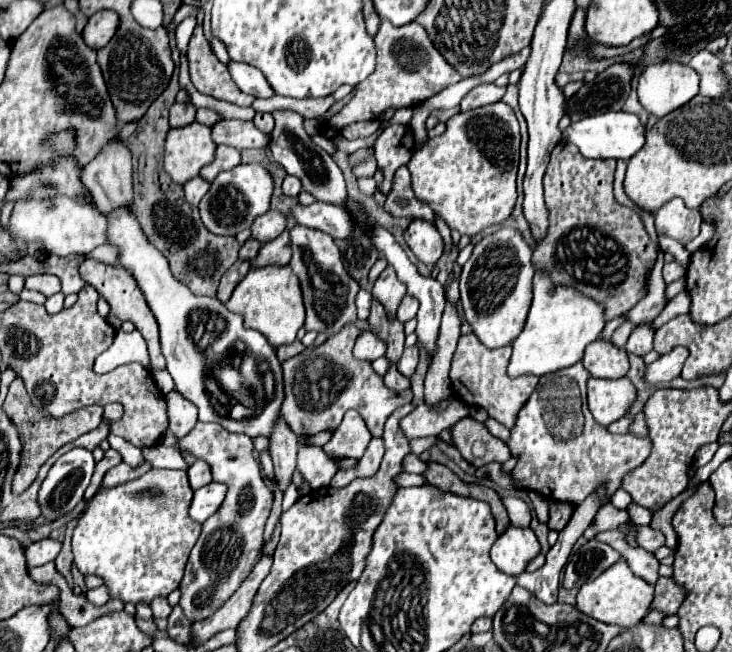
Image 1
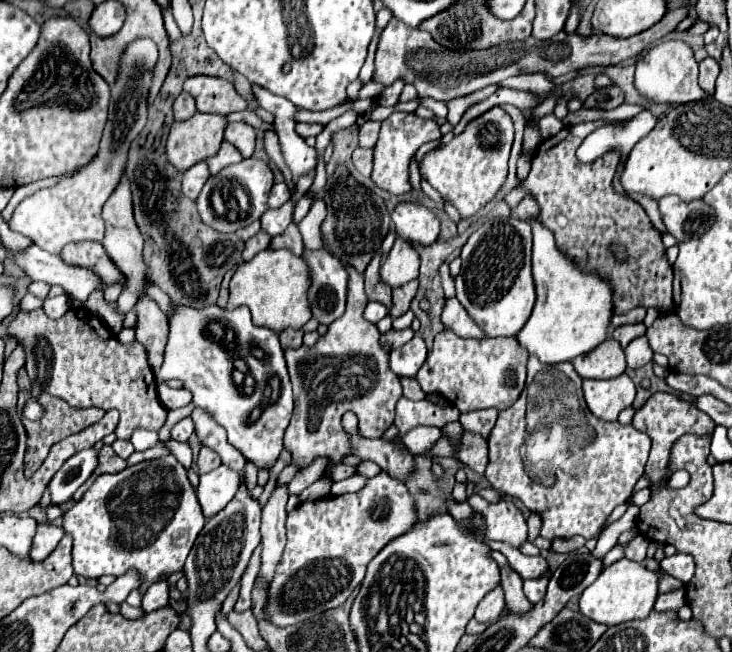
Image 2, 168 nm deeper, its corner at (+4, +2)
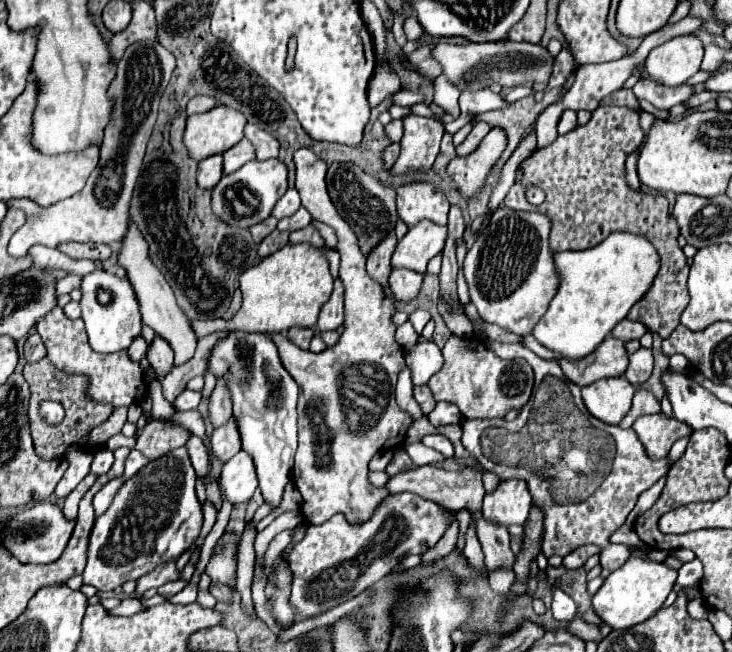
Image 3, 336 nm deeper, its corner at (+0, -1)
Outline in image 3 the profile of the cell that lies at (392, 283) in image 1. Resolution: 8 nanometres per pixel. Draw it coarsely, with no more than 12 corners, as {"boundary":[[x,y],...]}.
{"boundary":[[421,220],[399,240],[395,268],[425,272],[443,252],[447,226]]}

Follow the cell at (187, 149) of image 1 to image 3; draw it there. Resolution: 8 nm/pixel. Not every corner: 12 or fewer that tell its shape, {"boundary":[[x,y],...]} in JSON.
{"boundary":[[229,106],[189,116],[189,156],[199,162],[243,140],[247,118]]}

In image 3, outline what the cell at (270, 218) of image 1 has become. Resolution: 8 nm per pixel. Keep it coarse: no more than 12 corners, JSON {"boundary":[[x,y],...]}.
{"boundary":[[299,208],[293,216],[279,220],[279,230],[293,232],[311,222],[311,214]]}

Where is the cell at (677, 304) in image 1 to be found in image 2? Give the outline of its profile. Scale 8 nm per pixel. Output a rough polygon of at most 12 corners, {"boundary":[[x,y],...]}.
{"boundary":[[645,323],[621,325],[611,337],[627,347],[635,337],[645,335]]}

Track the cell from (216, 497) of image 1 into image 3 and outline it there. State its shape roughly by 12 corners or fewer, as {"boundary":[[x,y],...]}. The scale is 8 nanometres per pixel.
{"boundary":[[237,452],[221,472],[231,504],[251,500],[257,472],[247,452]]}

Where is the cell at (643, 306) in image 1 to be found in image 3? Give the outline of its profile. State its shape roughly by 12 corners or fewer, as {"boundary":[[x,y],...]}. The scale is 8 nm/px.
{"boundary":[[623,320],[611,330],[611,336],[629,342],[639,340],[647,328]]}

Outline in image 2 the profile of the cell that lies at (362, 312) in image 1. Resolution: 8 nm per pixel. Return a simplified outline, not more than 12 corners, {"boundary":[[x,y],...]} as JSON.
{"boundary":[[369,301],[363,317],[371,323],[387,315],[381,303]]}

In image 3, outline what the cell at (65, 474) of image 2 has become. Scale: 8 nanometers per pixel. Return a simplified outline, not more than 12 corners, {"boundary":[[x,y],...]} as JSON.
{"boundary":[[101,448],[91,472],[105,474],[113,464],[113,452]]}

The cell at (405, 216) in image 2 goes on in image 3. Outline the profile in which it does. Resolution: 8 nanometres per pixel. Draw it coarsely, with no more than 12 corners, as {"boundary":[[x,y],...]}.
{"boundary":[[429,182],[397,188],[397,214],[447,224],[445,192]]}

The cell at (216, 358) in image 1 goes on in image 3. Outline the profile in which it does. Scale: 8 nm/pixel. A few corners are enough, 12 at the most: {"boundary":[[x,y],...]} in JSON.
{"boundary":[[229,332],[225,376],[243,450],[277,508],[297,448],[299,387],[269,334]]}

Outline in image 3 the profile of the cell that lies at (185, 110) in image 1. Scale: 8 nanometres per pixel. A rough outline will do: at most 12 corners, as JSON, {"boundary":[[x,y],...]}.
{"boundary":[[195,96],[187,104],[187,114],[207,112],[217,106],[211,96]]}

